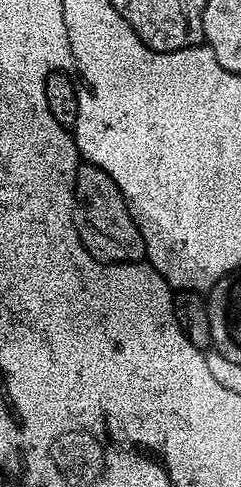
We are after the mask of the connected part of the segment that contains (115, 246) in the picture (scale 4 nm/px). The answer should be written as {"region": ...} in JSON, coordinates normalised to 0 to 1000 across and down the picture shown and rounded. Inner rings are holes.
{"region":[[[340,333],[320,345],[303,382],[303,423],[336,501],[415,540],[581,540],[602,532],[593,487],[519,417],[510,396],[427,347]]]}

